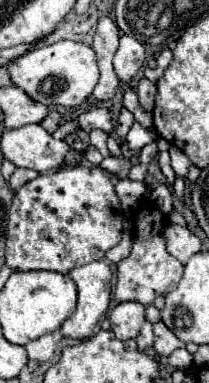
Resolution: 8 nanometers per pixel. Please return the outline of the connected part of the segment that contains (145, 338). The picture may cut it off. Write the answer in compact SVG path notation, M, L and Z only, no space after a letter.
M148 320L144 322L140 334L136 336L136 342L138 342L138 348L140 348L140 350L152 348L152 344L154 344L154 334L152 334L152 324L150 324Z

